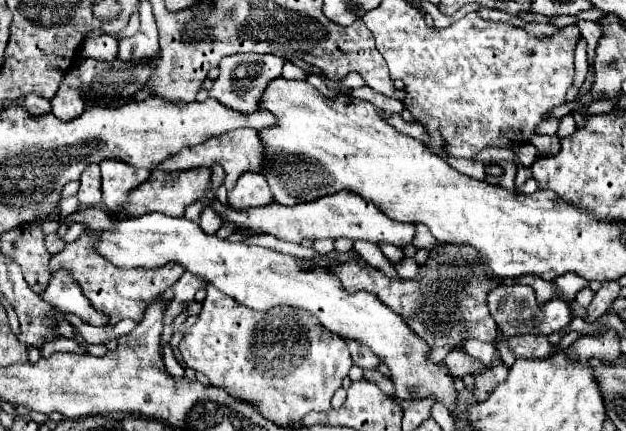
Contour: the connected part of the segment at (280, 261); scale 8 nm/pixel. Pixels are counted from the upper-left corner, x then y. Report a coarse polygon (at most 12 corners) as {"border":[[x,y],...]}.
{"border":[[185,217],[95,231],[115,267],[185,267],[249,309],[307,309],[449,411],[453,377],[371,293],[329,269],[207,235]]}

